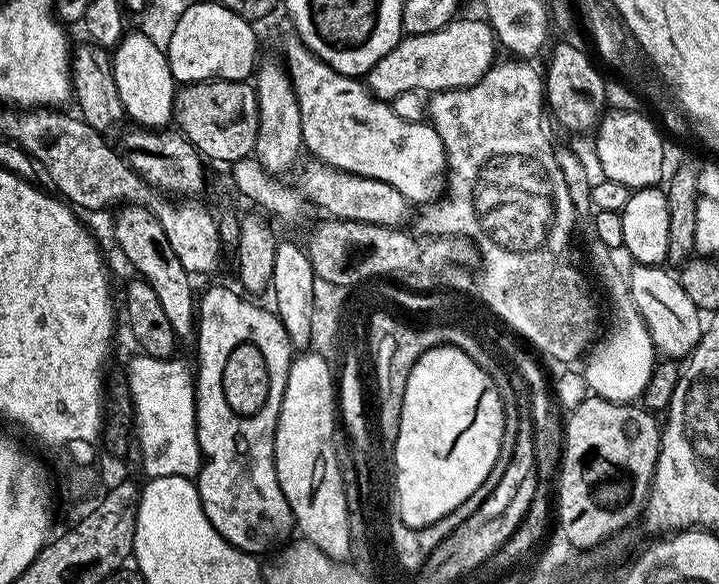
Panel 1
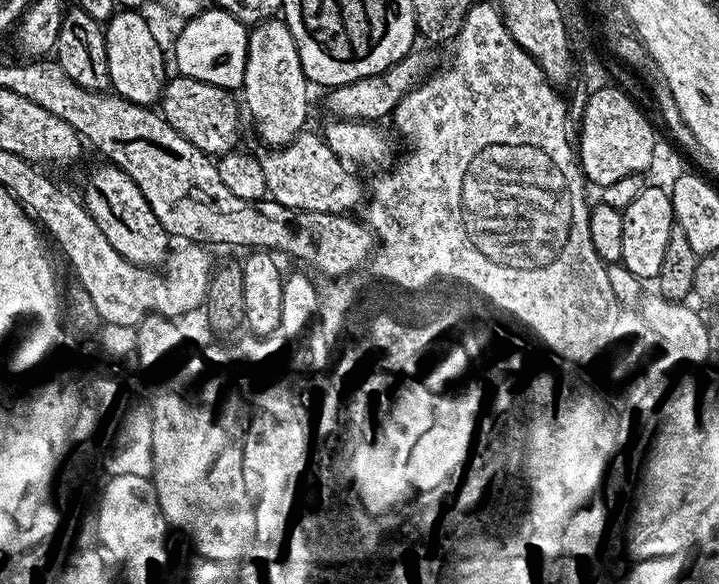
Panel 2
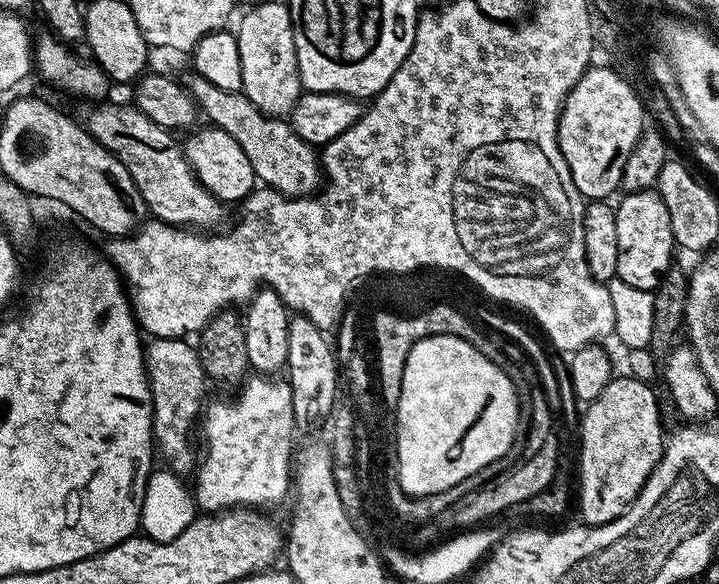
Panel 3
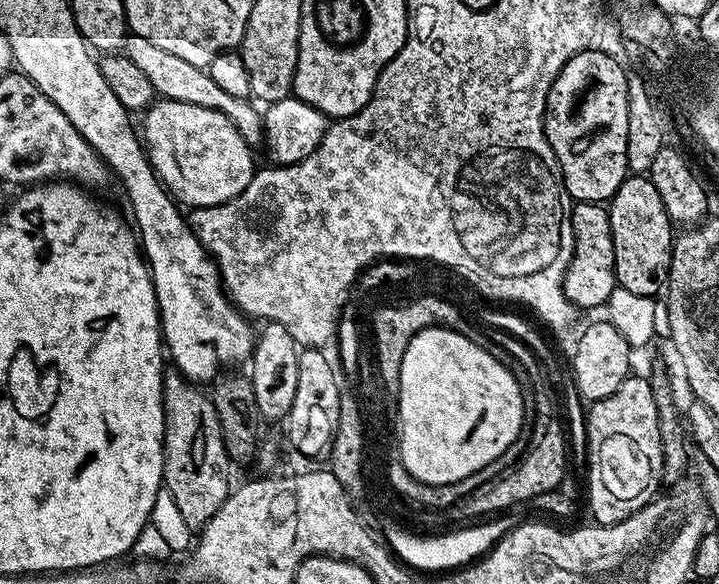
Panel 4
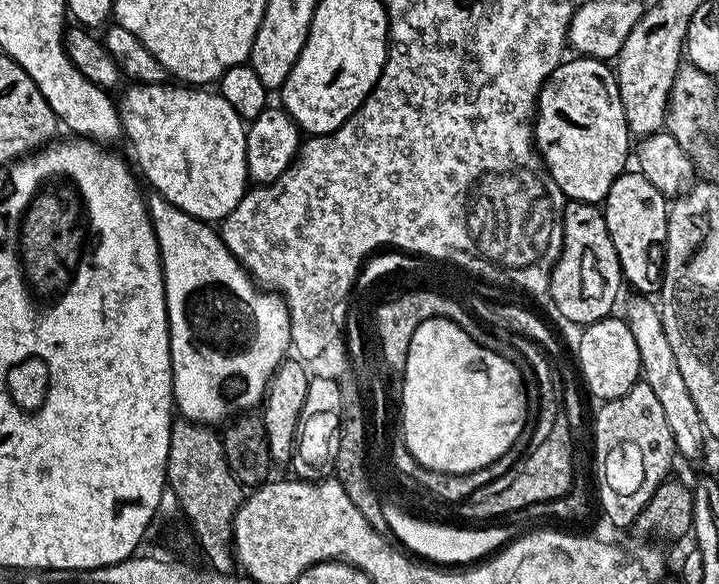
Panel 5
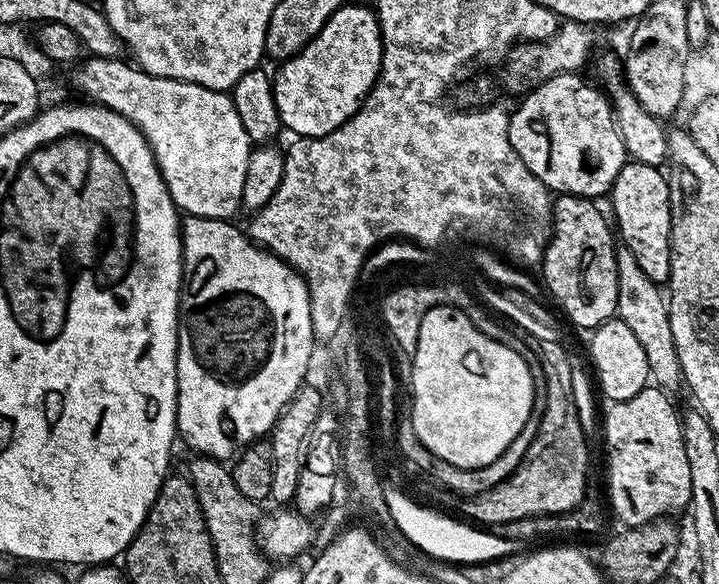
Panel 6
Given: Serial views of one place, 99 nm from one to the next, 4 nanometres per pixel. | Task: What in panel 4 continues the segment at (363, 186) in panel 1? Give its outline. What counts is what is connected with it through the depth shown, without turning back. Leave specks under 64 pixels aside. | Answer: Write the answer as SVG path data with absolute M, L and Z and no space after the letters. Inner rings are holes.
M131 34L124 37L124 47L122 54L146 74L146 79L150 81L150 86L154 86L157 97L173 100L174 102L190 102L190 106L206 106L206 110L218 110L234 122L234 130L242 134L242 138L249 146L256 146L264 139L264 118L261 109L251 99L243 100L234 98L234 94L226 94L226 90L221 90L218 82L210 78L207 68L199 68L190 62L185 62L182 58L177 58L174 54L169 54L167 50L152 45L147 38L138 38Z

